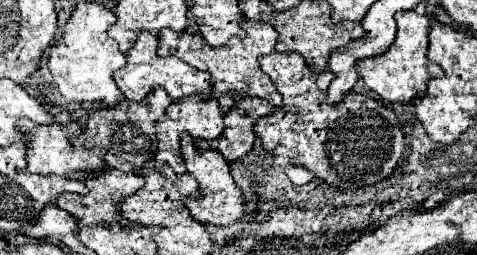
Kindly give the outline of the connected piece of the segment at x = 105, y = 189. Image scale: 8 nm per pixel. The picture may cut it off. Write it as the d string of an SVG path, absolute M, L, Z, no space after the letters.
M106 170L104 174L96 174L90 176L86 180L88 186L88 194L80 196L80 194L62 194L56 202L56 206L60 206L62 210L70 212L80 224L100 224L100 222L120 222L120 206L124 202L124 198L136 194L136 190L140 190L140 186L144 186L144 178L140 174L134 172L120 172L120 170Z

